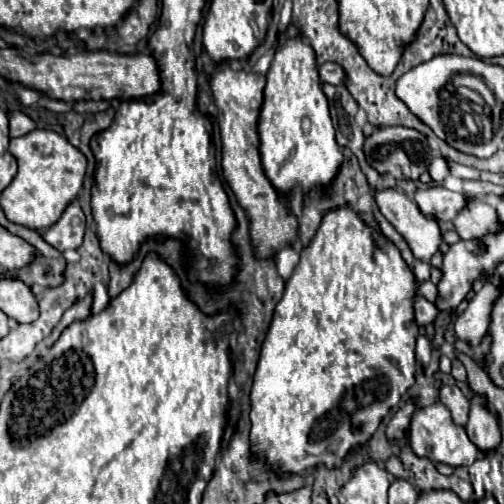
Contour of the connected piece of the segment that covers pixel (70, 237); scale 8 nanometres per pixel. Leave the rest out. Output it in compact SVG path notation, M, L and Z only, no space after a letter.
M72 201L66 211L62 213L60 221L56 221L52 227L48 227L42 237L46 243L56 247L58 251L66 249L78 249L80 241L84 237L84 213L78 205L78 201Z

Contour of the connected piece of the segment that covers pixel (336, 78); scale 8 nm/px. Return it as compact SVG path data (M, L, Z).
M324 63L324 65L320 65L320 79L322 79L322 83L342 85L342 83L346 83L346 71L338 63Z

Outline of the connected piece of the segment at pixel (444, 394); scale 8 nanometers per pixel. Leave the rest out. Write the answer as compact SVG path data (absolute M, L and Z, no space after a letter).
M444 385L440 389L440 401L450 409L452 419L458 425L466 425L468 411L470 411L470 399L468 399L468 395L460 387L456 387L456 385L454 387Z

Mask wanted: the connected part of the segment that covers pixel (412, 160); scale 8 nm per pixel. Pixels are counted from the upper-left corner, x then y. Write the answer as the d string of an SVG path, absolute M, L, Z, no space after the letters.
M382 127L374 131L366 139L364 151L374 169L394 179L418 179L424 171L428 171L428 165L432 161L426 135L416 129L408 129L408 127Z

